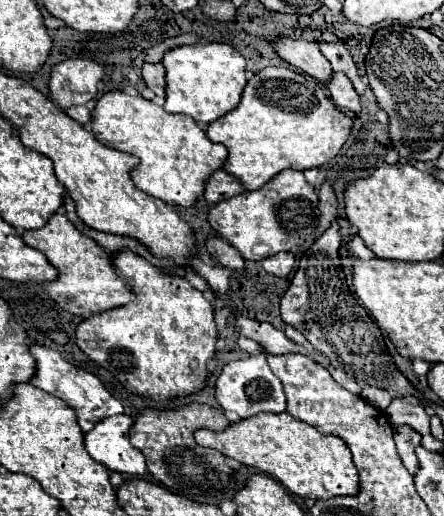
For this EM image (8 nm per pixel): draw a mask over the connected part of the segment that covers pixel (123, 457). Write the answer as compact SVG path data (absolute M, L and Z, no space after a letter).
M116 415L96 425L84 439L88 453L110 471L142 477L146 473L144 455L130 445L130 429L134 419Z

